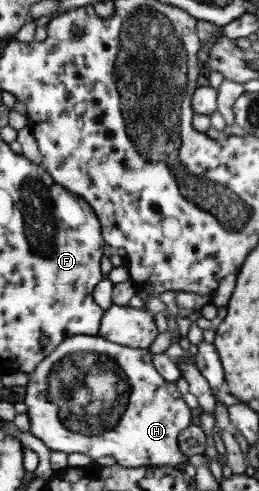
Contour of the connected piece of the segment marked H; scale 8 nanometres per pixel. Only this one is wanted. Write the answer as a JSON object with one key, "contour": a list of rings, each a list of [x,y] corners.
{"contour":[[[98,334],[96,336],[78,335],[63,340],[40,364],[37,369],[30,373],[30,384],[28,384],[28,396],[26,396],[26,404],[28,404],[28,416],[32,422],[32,434],[44,441],[52,451],[58,452],[82,452],[93,460],[112,456],[116,462],[126,468],[140,468],[148,466],[178,466],[178,464],[187,463],[189,456],[182,452],[179,437],[181,432],[190,427],[196,421],[197,411],[193,410],[184,402],[182,394],[178,392],[175,382],[166,380],[165,377],[158,372],[157,365],[153,363],[153,354],[149,349],[130,348],[123,344],[116,344],[114,341]]]}

